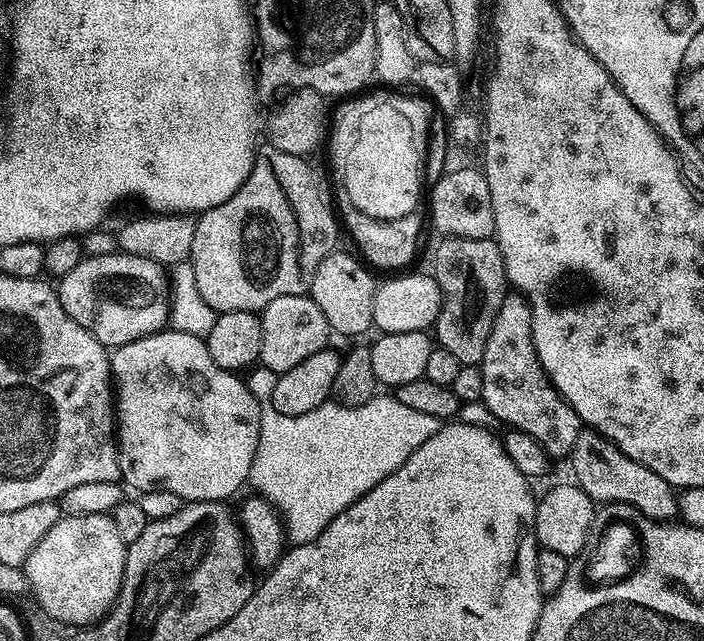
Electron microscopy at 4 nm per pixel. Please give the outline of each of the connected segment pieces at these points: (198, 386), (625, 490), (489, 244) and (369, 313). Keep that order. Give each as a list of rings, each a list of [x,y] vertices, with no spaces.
[[[173,330],[155,332],[149,336],[138,338],[134,342],[126,342],[126,346],[115,349],[111,353],[112,378],[114,381],[114,407],[116,410],[116,442],[120,454],[120,475],[129,489],[136,488],[140,492],[150,490],[171,490],[186,502],[198,500],[227,501],[243,484],[249,483],[248,475],[254,462],[254,450],[258,450],[258,434],[260,433],[260,407],[247,383],[237,373],[226,370],[210,358],[210,350],[203,339],[194,334],[180,333]]]
[[[582,430],[578,434],[578,442],[574,442],[570,453],[571,460],[575,483],[597,505],[635,508],[642,515],[661,522],[671,521],[677,515],[677,489],[668,484],[666,478],[654,474],[654,470],[642,466],[642,462],[626,458],[618,446],[594,430]]]
[[[495,239],[479,240],[476,244],[476,266],[470,266],[466,272],[462,308],[440,306],[434,328],[442,328],[442,330],[434,330],[435,343],[441,348],[450,350],[450,354],[458,358],[461,366],[479,365],[482,354],[486,354],[486,338],[490,338],[494,318],[509,292],[510,285],[500,247],[496,245]]]
[[[333,250],[318,266],[310,295],[335,335],[337,332],[340,336],[360,336],[367,328],[373,327],[374,294],[378,280],[351,251],[340,251]]]

